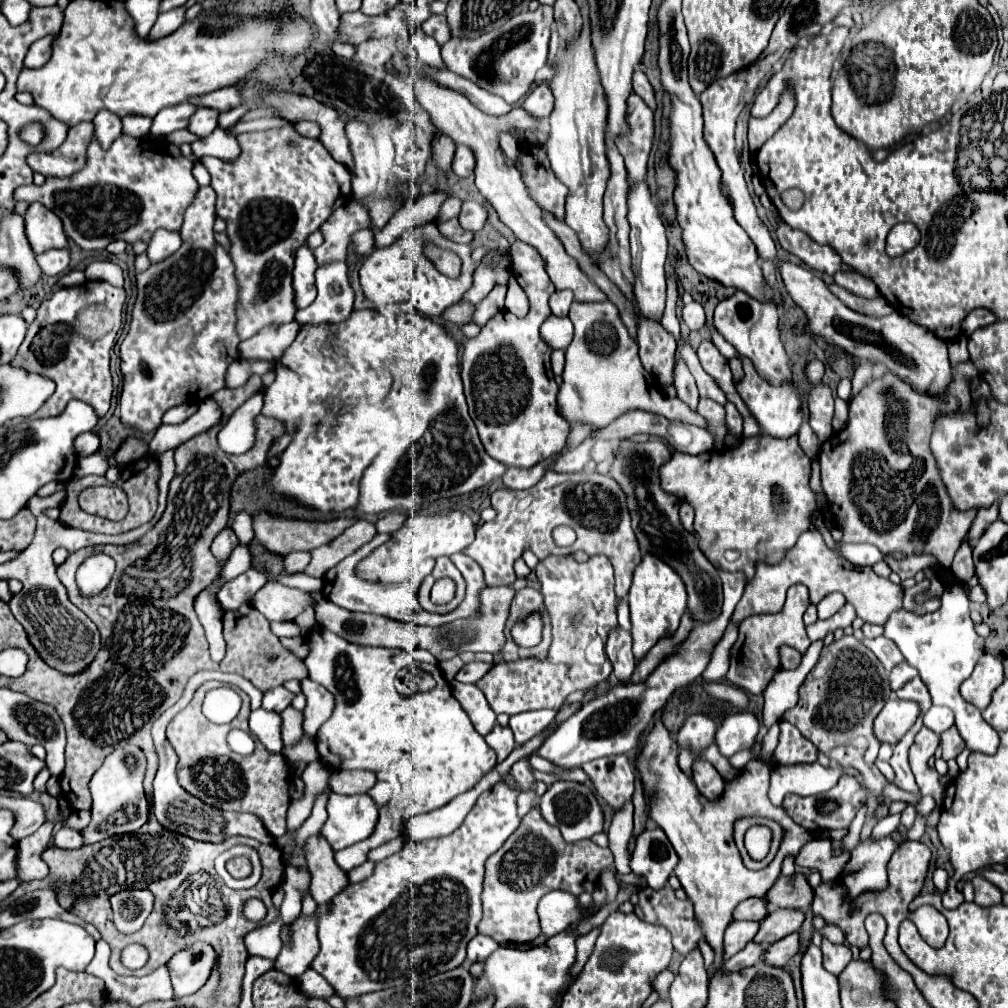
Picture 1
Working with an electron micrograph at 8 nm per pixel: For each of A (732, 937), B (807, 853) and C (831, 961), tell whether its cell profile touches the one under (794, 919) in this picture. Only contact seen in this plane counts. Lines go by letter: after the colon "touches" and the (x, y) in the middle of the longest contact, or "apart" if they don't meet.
A: touches (755, 932)
B: apart
C: apart

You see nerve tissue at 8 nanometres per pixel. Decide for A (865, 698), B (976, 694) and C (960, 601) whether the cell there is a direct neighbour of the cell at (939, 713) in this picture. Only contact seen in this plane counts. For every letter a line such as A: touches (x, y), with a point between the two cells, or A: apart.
A: apart
B: apart
C: touches (949, 709)

